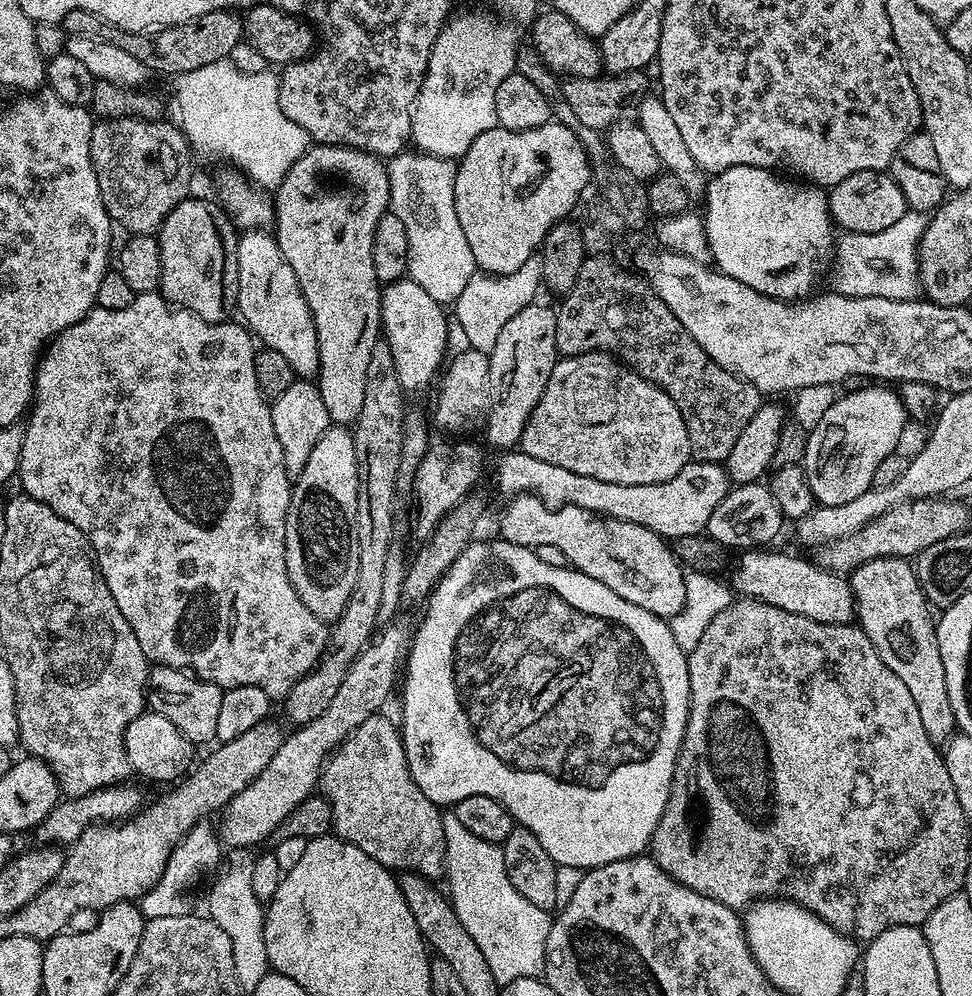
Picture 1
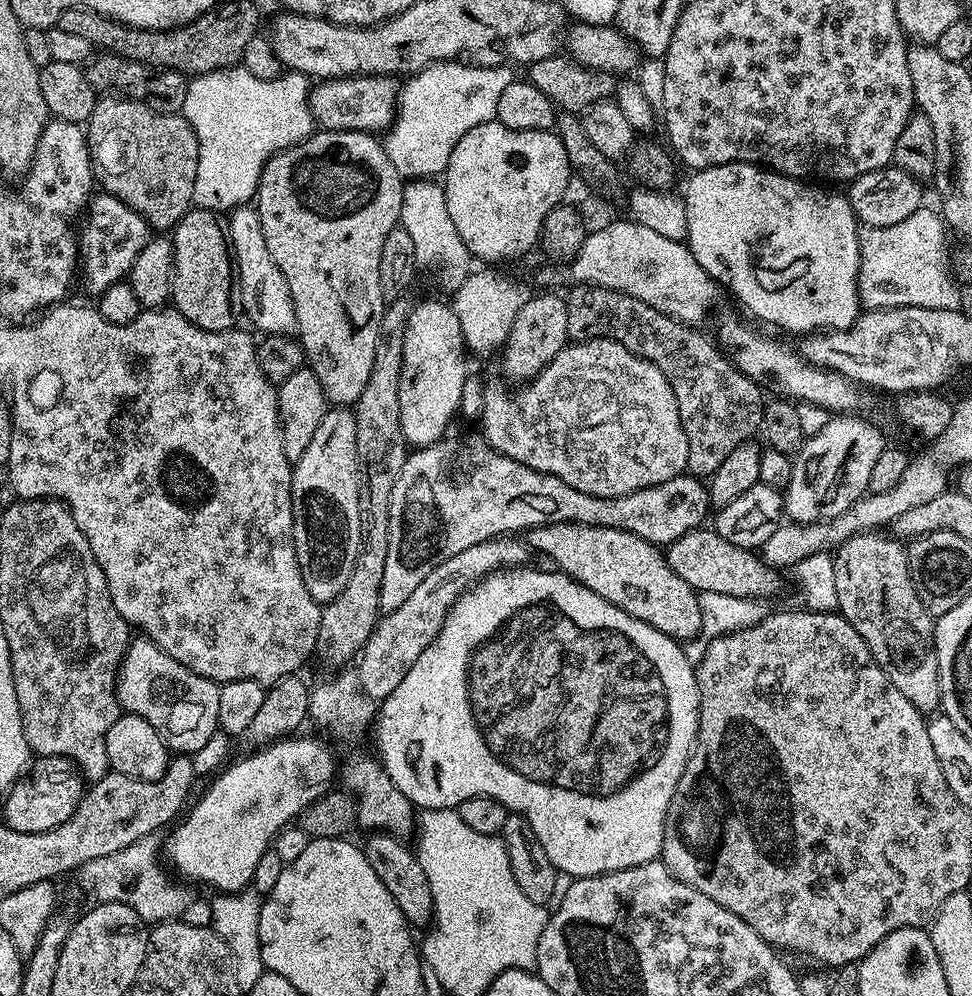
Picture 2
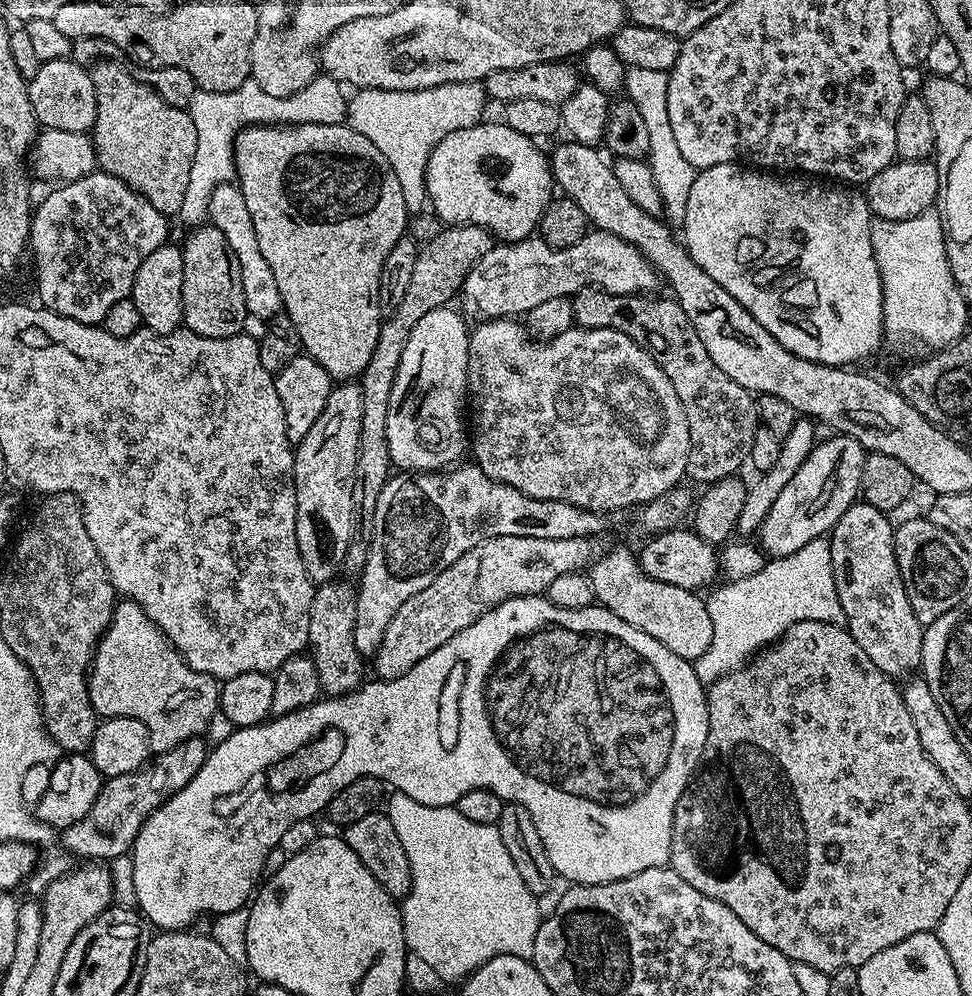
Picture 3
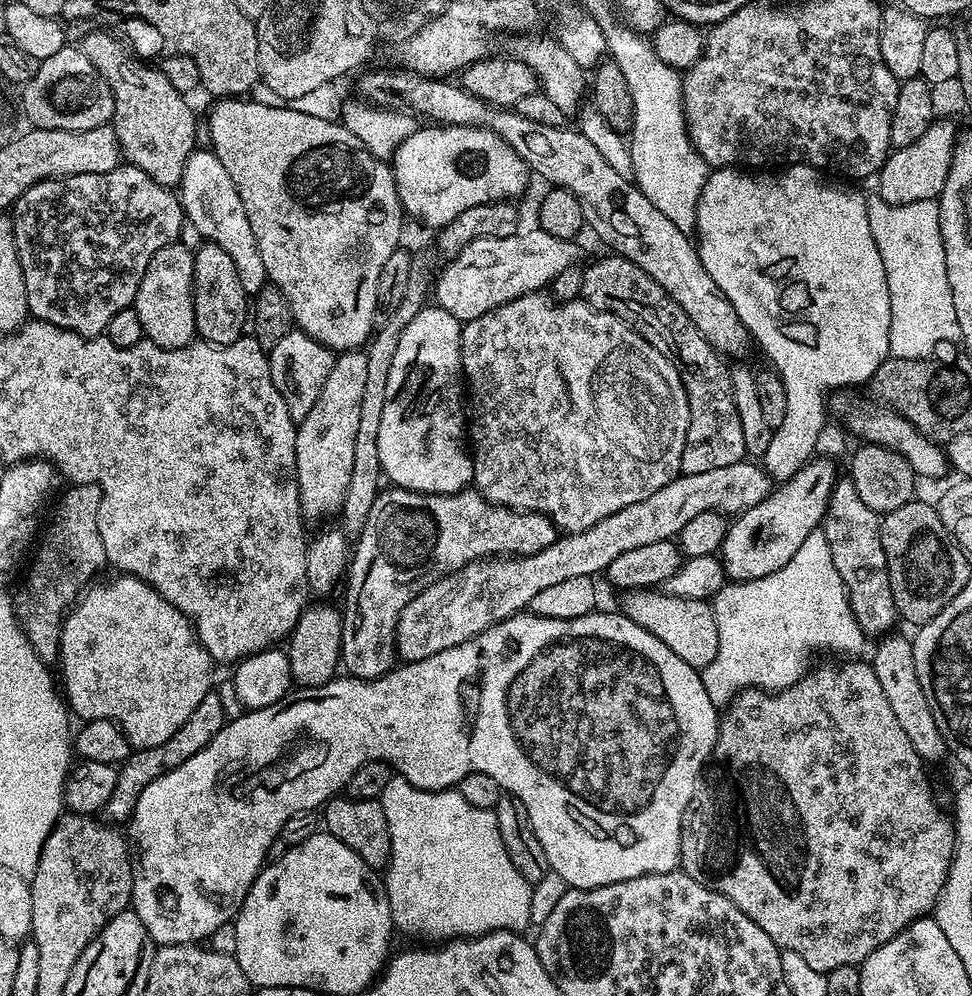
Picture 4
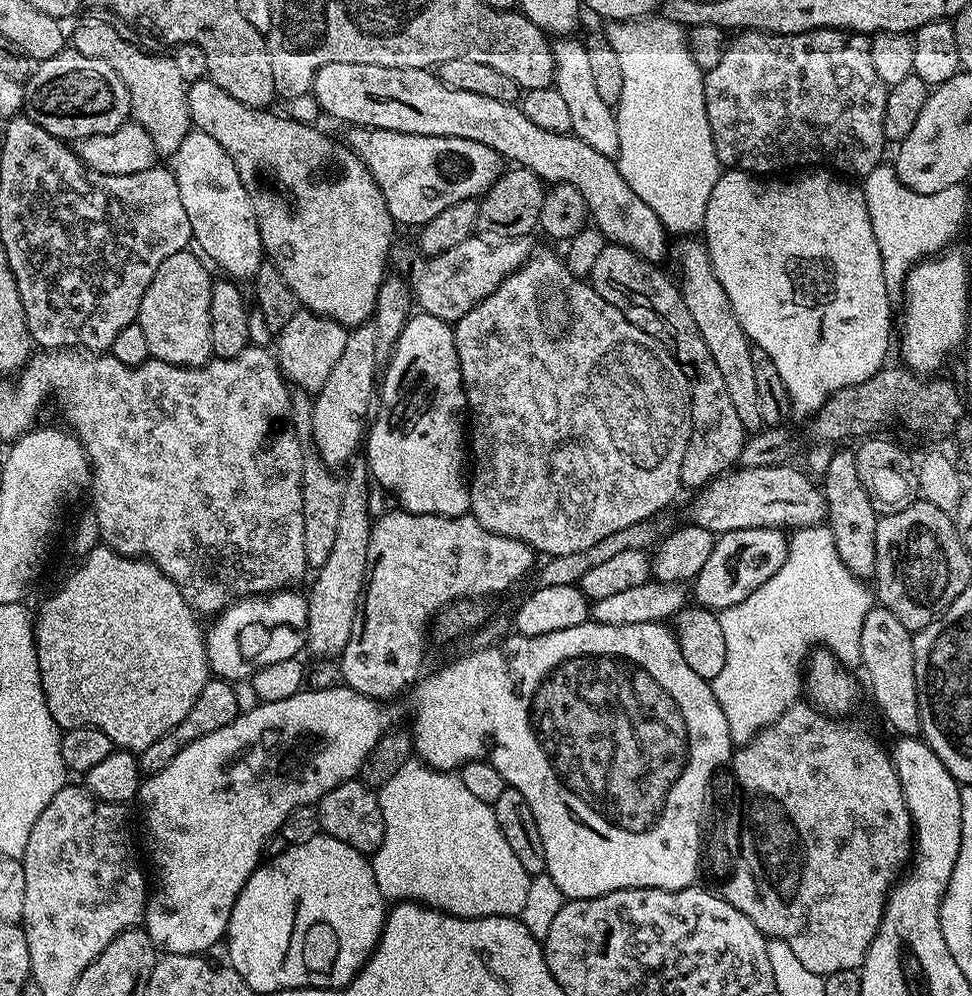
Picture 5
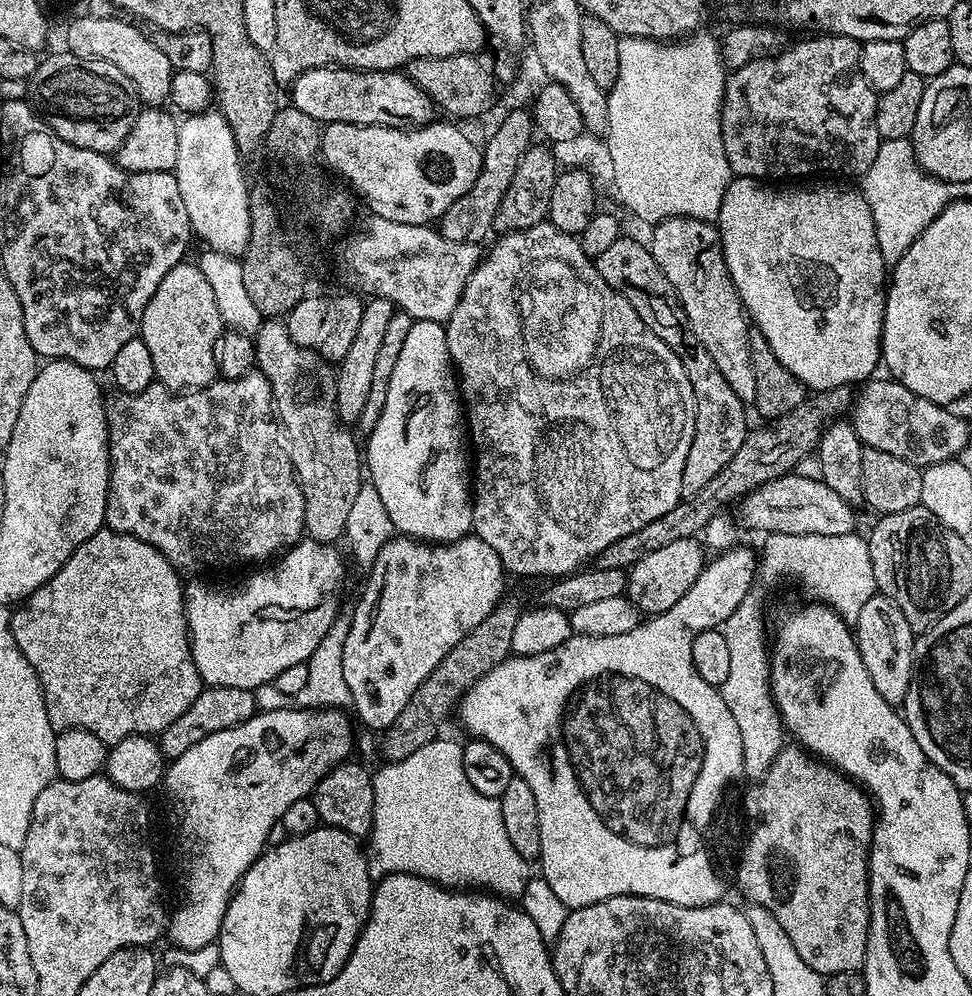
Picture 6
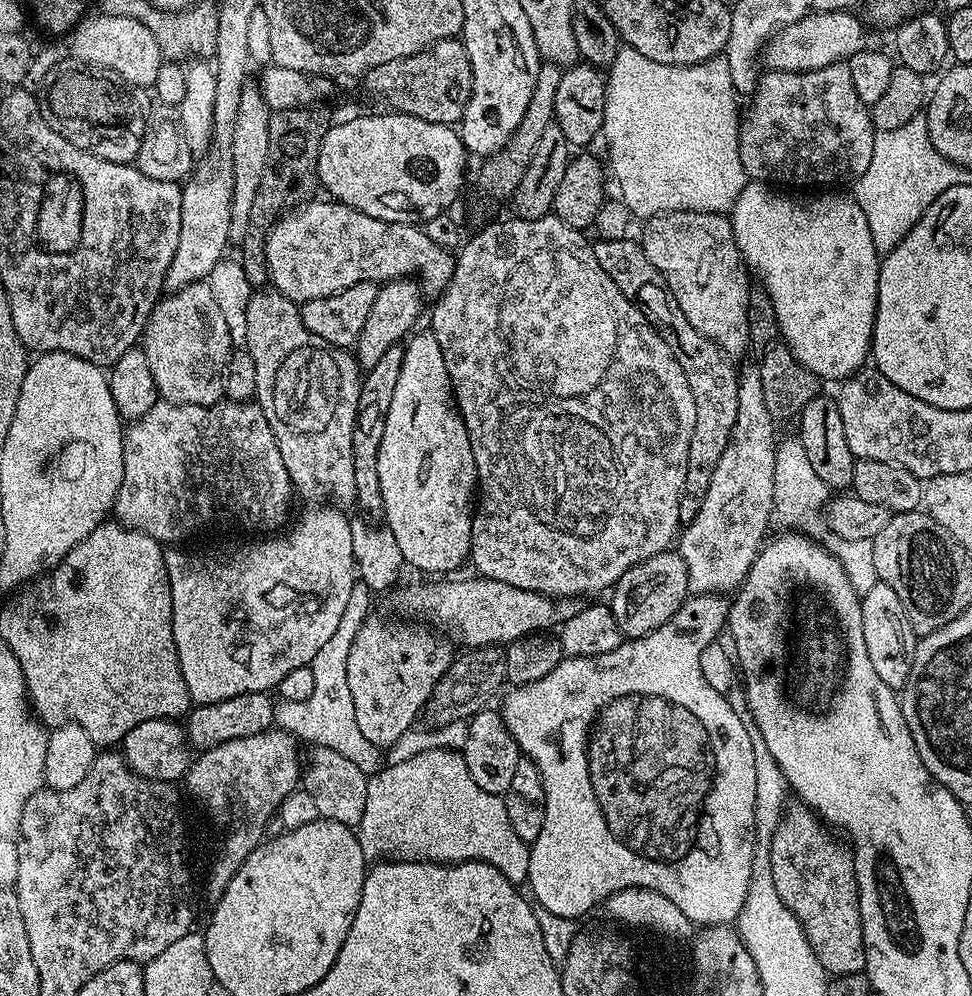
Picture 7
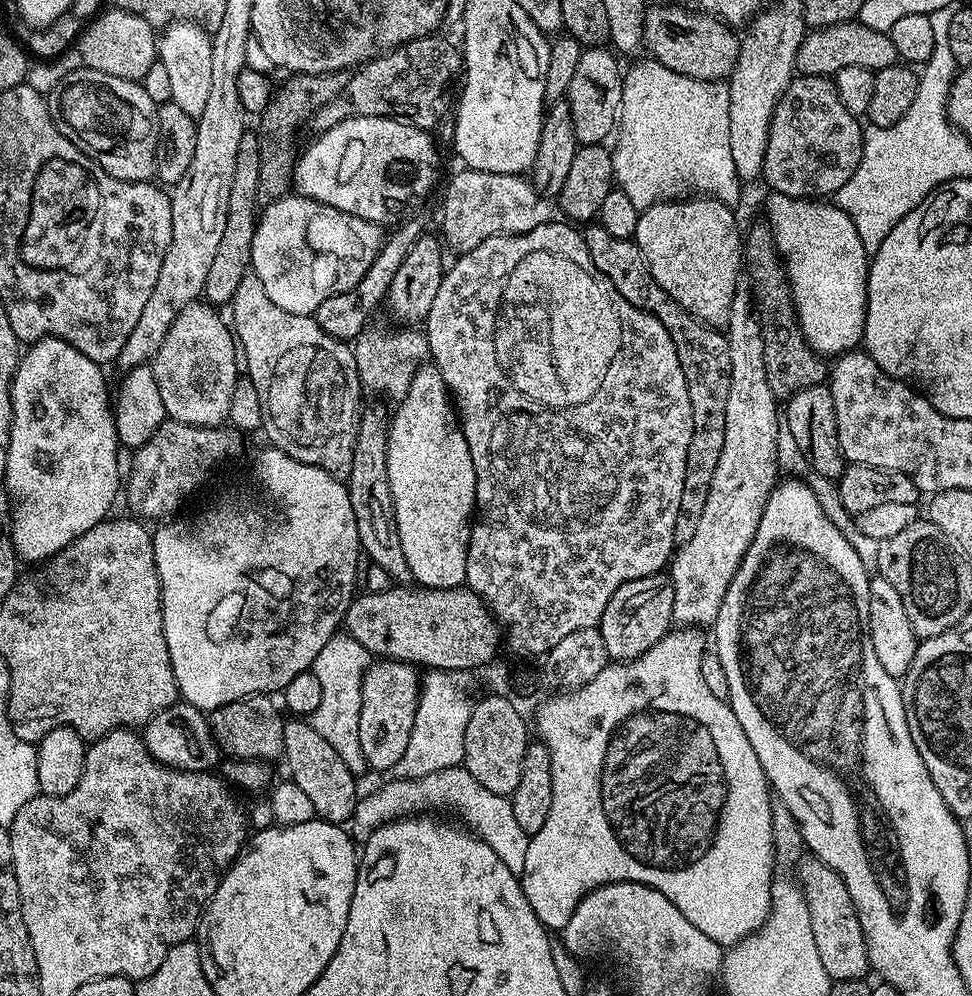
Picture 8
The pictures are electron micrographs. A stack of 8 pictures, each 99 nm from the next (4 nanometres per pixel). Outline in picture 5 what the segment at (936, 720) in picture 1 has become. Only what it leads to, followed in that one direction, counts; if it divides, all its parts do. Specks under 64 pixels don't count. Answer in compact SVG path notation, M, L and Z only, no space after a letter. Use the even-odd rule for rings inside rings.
M848 446L841 448L834 452L830 466L822 473L826 527L834 534L834 546L838 550L838 558L842 558L842 562L846 562L846 568L861 578L872 578L876 574L876 521L878 513L872 509L870 494L866 494L866 489L862 487L862 481L858 479L858 462L855 451Z

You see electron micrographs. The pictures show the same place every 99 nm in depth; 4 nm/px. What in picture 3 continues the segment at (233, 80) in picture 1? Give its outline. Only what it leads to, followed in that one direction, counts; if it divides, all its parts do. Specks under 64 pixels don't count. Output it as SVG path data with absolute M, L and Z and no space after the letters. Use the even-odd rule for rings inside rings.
M317 74L309 84L294 95L286 98L274 98L274 94L266 94L254 82L244 84L229 92L202 92L194 94L190 105L194 130L198 130L198 150L194 154L194 166L190 166L190 182L186 185L186 198L182 198L182 206L178 213L188 226L199 226L205 223L208 214L210 194L217 184L229 183L236 176L236 159L232 156L232 145L237 132L245 126L254 124L342 124L348 114L348 100L345 89L339 80L327 74Z

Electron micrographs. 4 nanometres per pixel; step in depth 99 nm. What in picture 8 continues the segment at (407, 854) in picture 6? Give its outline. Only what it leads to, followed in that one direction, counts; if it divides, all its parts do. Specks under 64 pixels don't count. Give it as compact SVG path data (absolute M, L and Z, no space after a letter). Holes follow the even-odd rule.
M463 766L438 770L425 777L392 778L389 784L374 789L369 796L361 795L357 799L350 828L357 837L366 838L374 830L378 830L381 824L390 824L405 816L432 810L435 804L449 804L450 807L457 808L468 819L466 827L472 835L486 842L486 846L490 846L490 850L494 850L494 854L498 854L498 858L506 862L509 870L517 874L523 873L530 834L522 830L522 826L518 826L511 799L494 794L494 790L486 790L486 786L482 786L482 782L478 782L478 778L474 778L474 774L470 774Z

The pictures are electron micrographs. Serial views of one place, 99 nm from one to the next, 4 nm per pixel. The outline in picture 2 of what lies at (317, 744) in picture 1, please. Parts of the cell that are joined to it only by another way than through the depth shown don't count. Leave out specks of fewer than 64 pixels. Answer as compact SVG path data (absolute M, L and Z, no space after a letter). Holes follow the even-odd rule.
M497 538L478 542L478 546L470 546L470 550L462 550L462 554L454 554L454 558L446 558L442 566L438 566L398 606L398 610L381 615L376 622L376 628L370 634L363 648L358 653L358 671L360 684L364 693L373 702L385 700L406 678L410 666L418 662L418 654L436 640L436 635L442 630L444 619L454 606L454 602L470 585L488 576L491 572L499 572L502 568L515 568L529 563L529 549L520 538Z

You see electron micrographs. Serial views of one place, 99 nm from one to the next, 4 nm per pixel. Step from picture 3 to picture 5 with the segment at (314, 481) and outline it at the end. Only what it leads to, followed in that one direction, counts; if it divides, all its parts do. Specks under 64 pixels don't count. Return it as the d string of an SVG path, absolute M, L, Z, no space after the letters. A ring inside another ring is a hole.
M371 322L359 324L357 328L351 329L346 338L346 346L338 357L338 363L334 365L334 370L330 370L330 378L326 378L326 386L322 386L322 390L315 393L314 400L316 402L312 408L312 444L316 447L315 455L318 459L333 470L339 469L339 464L347 465L357 455L356 447L359 444L361 447L362 441L365 439L366 425L369 423L370 413L374 408L372 391L375 388L377 391L378 388L377 354L378 334L374 334L374 326Z

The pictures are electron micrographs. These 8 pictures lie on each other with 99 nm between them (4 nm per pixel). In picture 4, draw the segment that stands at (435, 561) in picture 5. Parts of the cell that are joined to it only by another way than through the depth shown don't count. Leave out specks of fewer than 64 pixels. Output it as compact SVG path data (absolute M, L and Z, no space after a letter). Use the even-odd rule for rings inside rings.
M395 486L385 487L374 498L374 507L366 526L355 541L350 556L346 588L348 593L342 603L342 668L349 677L357 680L376 680L397 667L396 623L406 606L422 590L426 590L443 576L458 571L475 560L500 558L505 554L529 556L557 539L558 529L548 517L540 512L522 512L515 508L503 508L490 504L481 492L465 490L454 494L430 494L415 492Z

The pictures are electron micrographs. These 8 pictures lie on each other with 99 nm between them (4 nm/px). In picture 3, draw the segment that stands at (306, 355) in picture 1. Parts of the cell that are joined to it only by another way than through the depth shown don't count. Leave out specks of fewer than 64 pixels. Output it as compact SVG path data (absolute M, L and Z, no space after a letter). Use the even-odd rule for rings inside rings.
M235 183L217 184L210 194L207 219L215 228L226 234L226 242L230 242L230 250L238 258L238 266L242 270L242 290L246 294L246 306L253 317L271 318L281 311L278 285L274 282L274 273L266 258L262 258L262 250L258 250L258 234L254 234L254 222L250 219L250 210L246 207L246 198L242 198L239 187Z

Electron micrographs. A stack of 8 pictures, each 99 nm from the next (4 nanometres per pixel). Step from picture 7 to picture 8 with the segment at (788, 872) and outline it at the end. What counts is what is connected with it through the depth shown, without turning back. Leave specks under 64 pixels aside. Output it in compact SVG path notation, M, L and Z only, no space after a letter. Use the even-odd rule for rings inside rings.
M815 858L799 861L798 879L804 889L806 906L810 910L810 927L814 929L818 958L822 958L822 966L828 977L831 980L865 979L870 972L866 938L858 922L858 910L854 910L854 898L850 898L850 890L846 888L844 879L830 866Z

